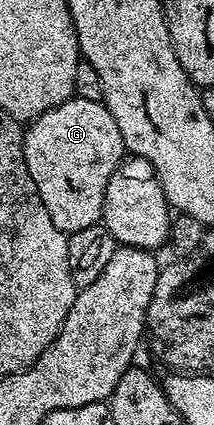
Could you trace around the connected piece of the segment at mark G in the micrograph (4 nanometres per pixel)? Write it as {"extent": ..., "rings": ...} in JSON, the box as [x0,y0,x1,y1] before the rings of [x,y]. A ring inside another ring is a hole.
{"extent":[24,97,125,235],"rings":[[[72,97],[52,108],[51,111],[30,122],[24,130],[24,161],[35,181],[43,205],[55,227],[66,235],[100,222],[103,199],[111,175],[124,160],[125,144],[119,132],[119,125],[104,102]]]}

